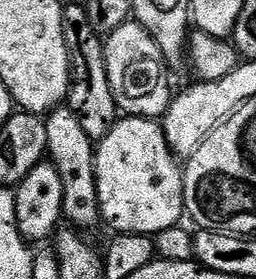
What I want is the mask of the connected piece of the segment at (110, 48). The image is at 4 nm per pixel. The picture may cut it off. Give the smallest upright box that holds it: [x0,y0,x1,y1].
[104,21,172,118]

